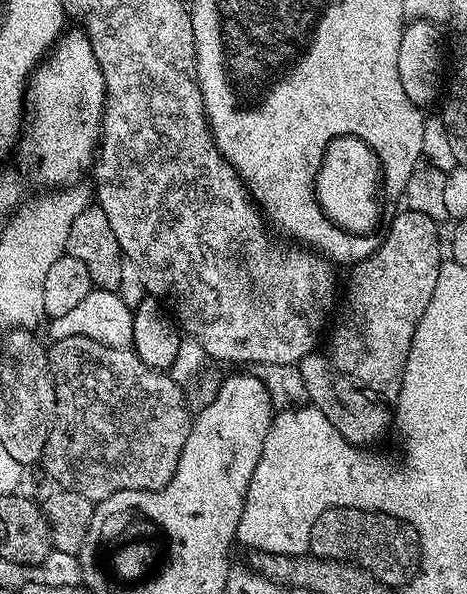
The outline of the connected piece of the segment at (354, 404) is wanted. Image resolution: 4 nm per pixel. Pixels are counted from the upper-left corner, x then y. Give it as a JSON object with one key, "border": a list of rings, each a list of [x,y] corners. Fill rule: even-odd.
{"border":[[[403,208],[396,213],[391,225],[387,228],[385,240],[372,254],[367,258],[360,258],[350,267],[351,275],[347,278],[347,303],[343,306],[343,319],[339,322],[339,327],[335,330],[335,335],[331,339],[326,339],[322,348],[315,349],[312,354],[306,354],[298,363],[301,376],[305,376],[305,388],[307,389],[308,399],[320,410],[325,412],[325,416],[329,416],[329,420],[335,428],[347,440],[356,444],[371,444],[377,438],[381,437],[388,429],[393,426],[393,411],[395,402],[399,399],[401,392],[401,380],[405,372],[405,360],[409,356],[409,348],[413,344],[413,336],[417,332],[417,324],[421,320],[421,316],[425,316],[425,308],[429,308],[429,300],[433,300],[433,288],[437,288],[437,276],[439,268],[445,261],[445,254],[439,251],[439,226],[440,223],[423,212],[413,211],[410,208]]]}

